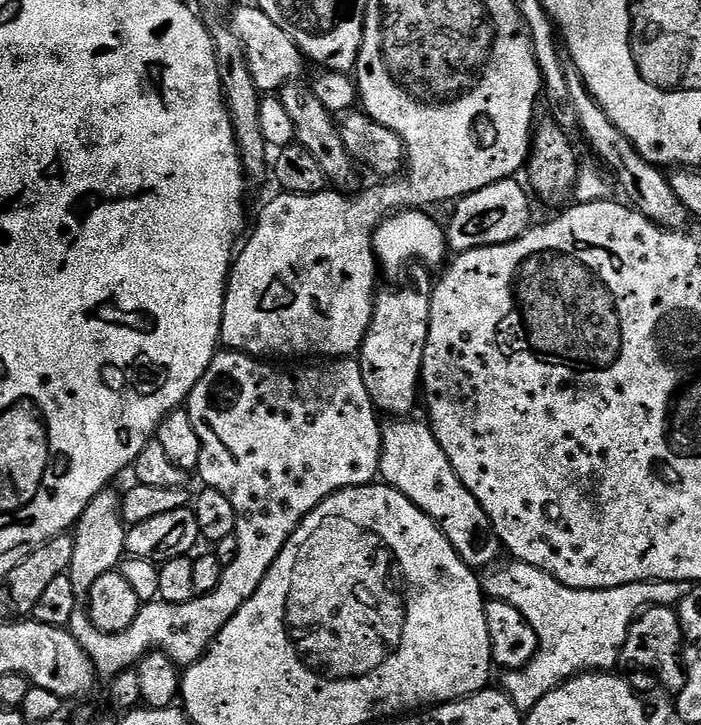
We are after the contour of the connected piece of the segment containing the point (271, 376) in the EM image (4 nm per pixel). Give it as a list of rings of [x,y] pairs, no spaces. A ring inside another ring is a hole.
[[[235,350],[219,351],[212,359],[206,374],[199,380],[198,385],[196,385],[186,401],[188,413],[194,424],[194,430],[197,431],[199,441],[202,442],[202,458],[200,459],[198,476],[204,479],[204,481],[202,481],[203,487],[213,488],[222,494],[226,494],[226,498],[230,498],[230,506],[234,506],[236,535],[240,537],[238,558],[234,558],[234,562],[225,564],[222,582],[218,582],[218,586],[214,586],[214,590],[210,590],[205,596],[196,595],[190,602],[171,605],[167,610],[164,610],[168,612],[148,612],[148,610],[142,610],[136,615],[134,622],[130,622],[130,626],[121,632],[103,632],[102,630],[98,630],[94,626],[94,622],[88,616],[87,611],[77,610],[74,614],[74,618],[70,618],[67,629],[78,642],[78,646],[82,646],[82,650],[88,656],[92,667],[96,669],[101,677],[111,678],[117,676],[120,672],[124,672],[127,668],[136,668],[149,652],[155,652],[157,650],[165,652],[177,666],[187,666],[198,662],[203,658],[208,647],[216,640],[216,635],[226,626],[226,622],[230,622],[230,618],[234,618],[234,614],[238,614],[238,610],[242,605],[256,593],[258,586],[262,586],[262,578],[266,578],[270,566],[276,561],[278,554],[284,549],[288,539],[296,535],[296,527],[299,526],[327,496],[333,496],[334,493],[341,492],[343,488],[363,488],[364,485],[371,484],[377,479],[380,471],[382,420],[379,420],[381,417],[378,415],[378,409],[376,405],[373,404],[370,394],[366,390],[366,382],[362,382],[362,370],[360,369],[359,359],[332,358],[327,362],[317,363],[320,364],[317,368],[296,368],[293,372],[288,368],[275,368],[272,364],[275,363],[265,362],[263,359],[250,356],[246,352],[238,352]]]

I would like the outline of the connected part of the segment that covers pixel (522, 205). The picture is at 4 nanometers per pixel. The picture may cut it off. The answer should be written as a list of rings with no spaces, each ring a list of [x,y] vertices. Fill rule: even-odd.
[[[516,178],[499,180],[455,201],[453,208],[456,209],[452,212],[452,221],[446,224],[448,247],[453,253],[459,254],[475,248],[505,244],[517,240],[523,232],[528,231],[533,223],[532,204],[528,201],[529,193],[525,185],[523,183],[520,185],[518,181]]]

